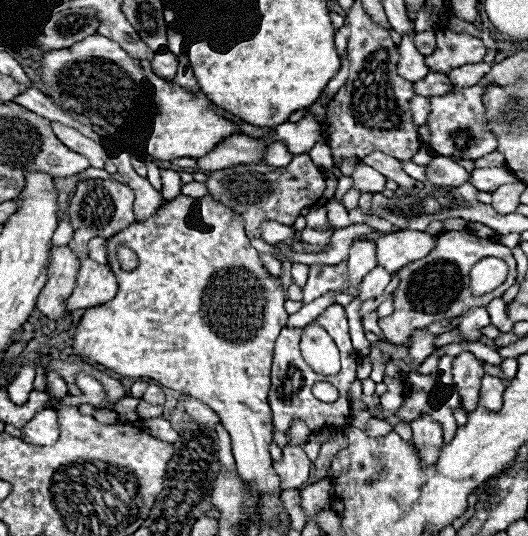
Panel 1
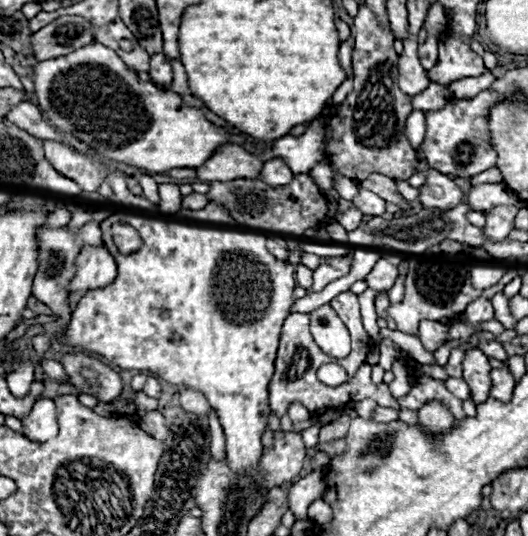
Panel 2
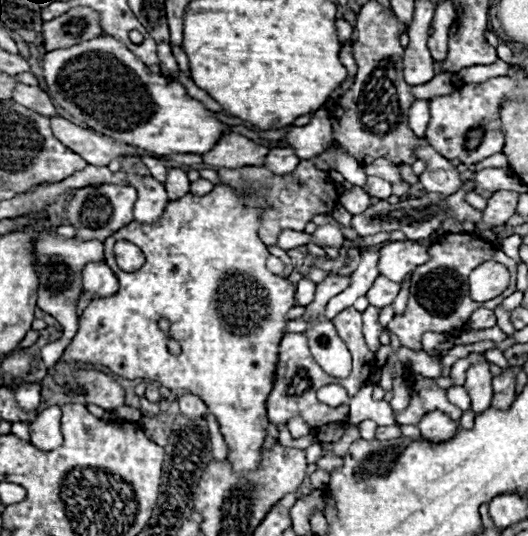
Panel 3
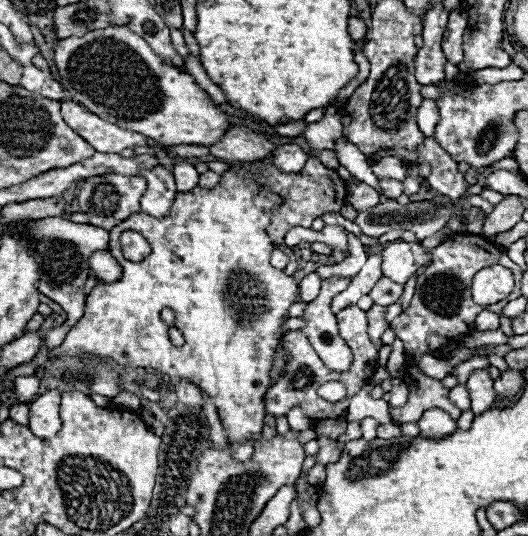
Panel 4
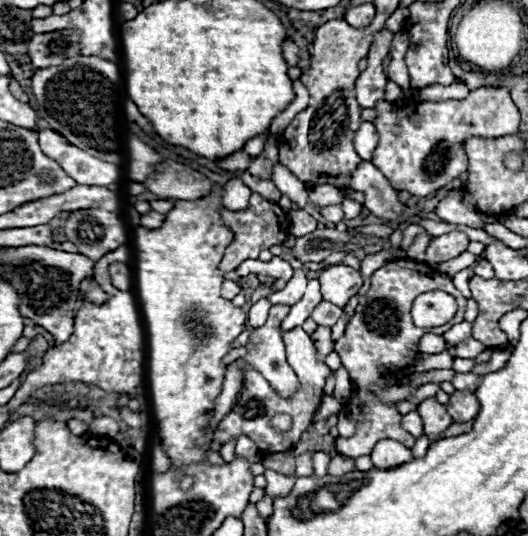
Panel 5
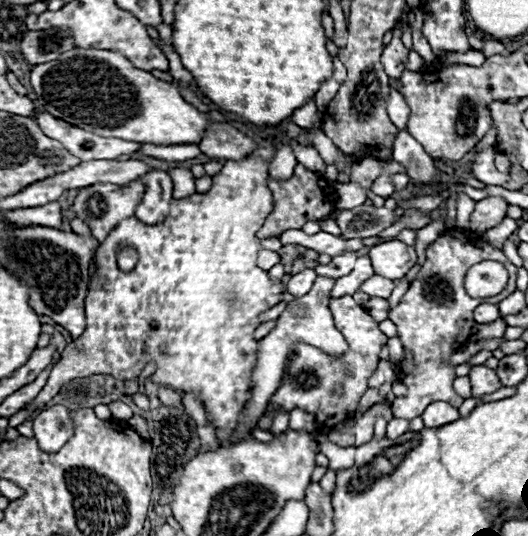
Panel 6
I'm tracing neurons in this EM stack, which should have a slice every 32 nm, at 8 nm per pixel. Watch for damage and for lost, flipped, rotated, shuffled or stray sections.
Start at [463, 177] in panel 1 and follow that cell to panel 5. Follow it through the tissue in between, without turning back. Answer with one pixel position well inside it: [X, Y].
[380, 200]

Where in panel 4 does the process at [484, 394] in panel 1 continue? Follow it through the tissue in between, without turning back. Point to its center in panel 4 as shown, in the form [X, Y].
[511, 383]

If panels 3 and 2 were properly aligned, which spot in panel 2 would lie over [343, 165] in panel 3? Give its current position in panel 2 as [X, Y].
[337, 179]

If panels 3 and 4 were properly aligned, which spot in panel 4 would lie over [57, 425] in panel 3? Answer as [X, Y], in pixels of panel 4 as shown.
[56, 411]

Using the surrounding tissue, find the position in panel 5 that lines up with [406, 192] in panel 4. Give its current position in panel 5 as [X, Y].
[342, 218]

